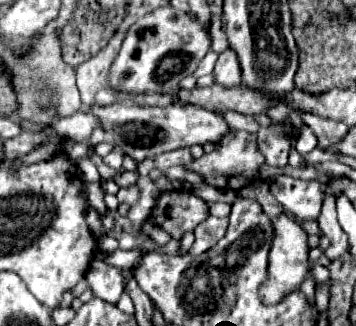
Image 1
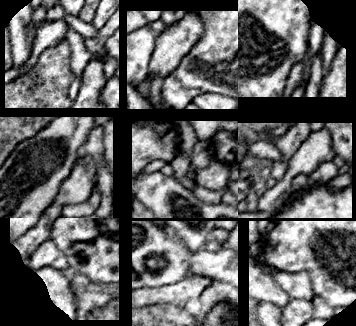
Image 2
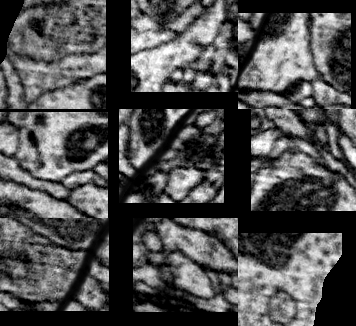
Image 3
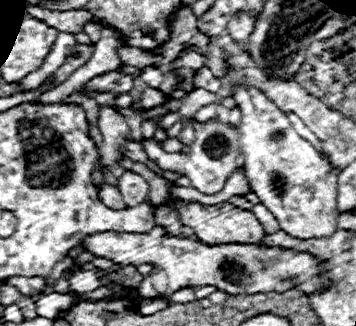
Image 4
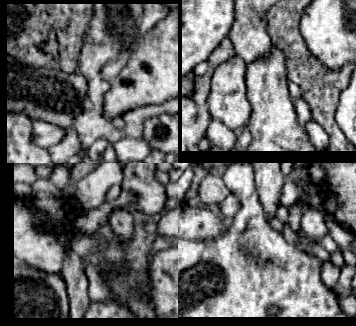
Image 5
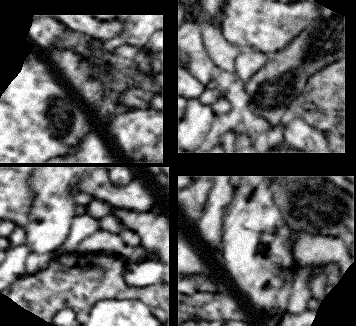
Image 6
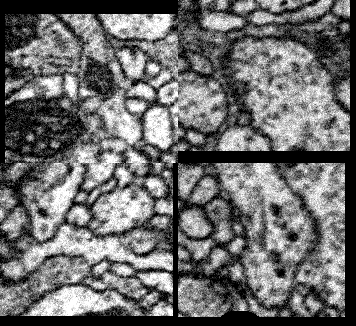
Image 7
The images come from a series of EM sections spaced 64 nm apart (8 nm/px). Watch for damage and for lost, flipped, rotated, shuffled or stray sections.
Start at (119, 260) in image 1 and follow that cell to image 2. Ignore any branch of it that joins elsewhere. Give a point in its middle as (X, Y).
(260, 147)

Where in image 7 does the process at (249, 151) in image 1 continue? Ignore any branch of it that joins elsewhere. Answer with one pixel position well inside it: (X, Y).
(117, 212)

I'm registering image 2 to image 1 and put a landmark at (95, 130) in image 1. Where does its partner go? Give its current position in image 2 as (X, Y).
(219, 251)

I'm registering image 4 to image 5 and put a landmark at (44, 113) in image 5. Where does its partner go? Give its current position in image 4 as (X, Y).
(260, 38)

